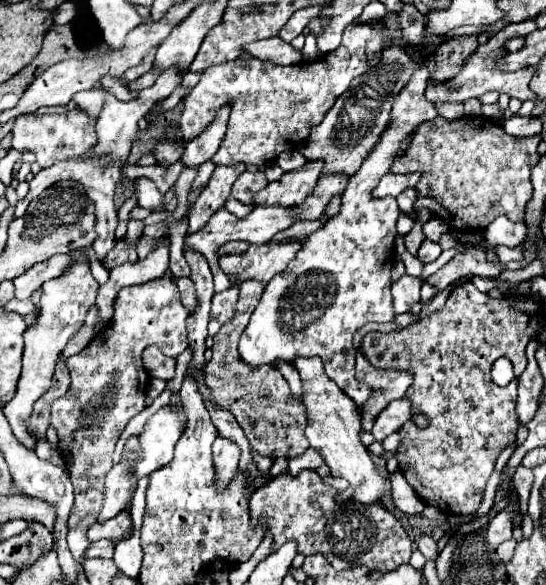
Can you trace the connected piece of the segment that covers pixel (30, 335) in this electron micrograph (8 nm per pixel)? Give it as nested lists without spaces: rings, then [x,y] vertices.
[[[73,262],[65,274],[61,274],[55,280],[45,282],[43,286],[43,296],[41,296],[41,314],[37,318],[37,324],[29,330],[25,330],[25,348],[23,348],[23,372],[21,372],[21,382],[17,386],[17,394],[7,402],[3,414],[7,416],[13,434],[17,440],[27,446],[29,450],[35,450],[35,436],[27,432],[27,420],[31,416],[33,404],[49,390],[49,382],[53,378],[53,370],[57,364],[57,358],[61,350],[67,346],[67,342],[79,332],[79,328],[85,322],[87,312],[95,304],[97,296],[97,280],[91,274],[89,262]]]

